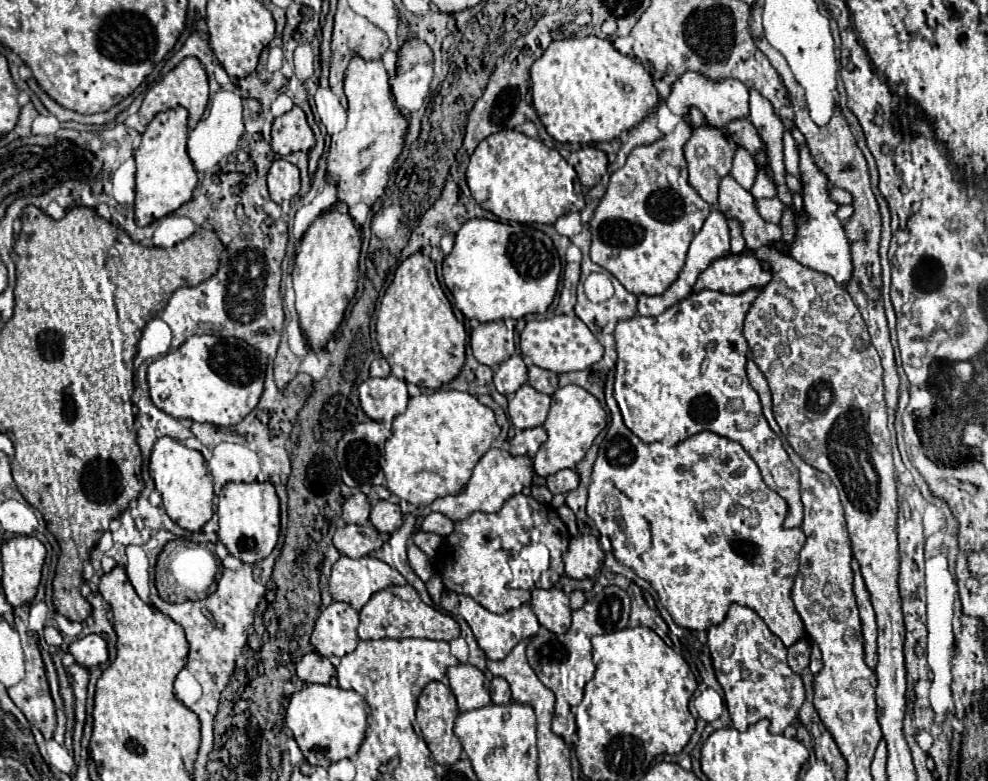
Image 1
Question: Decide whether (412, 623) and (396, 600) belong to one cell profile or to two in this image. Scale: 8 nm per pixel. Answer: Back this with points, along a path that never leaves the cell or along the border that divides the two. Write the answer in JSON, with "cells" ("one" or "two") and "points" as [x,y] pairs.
{"cells":"one","points":[[412,617],[400,613]]}

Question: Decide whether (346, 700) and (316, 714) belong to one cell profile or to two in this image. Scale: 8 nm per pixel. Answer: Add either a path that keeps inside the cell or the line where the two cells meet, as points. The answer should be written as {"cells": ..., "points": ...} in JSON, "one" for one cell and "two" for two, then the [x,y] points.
{"cells":"one","points":[[331,709]]}

